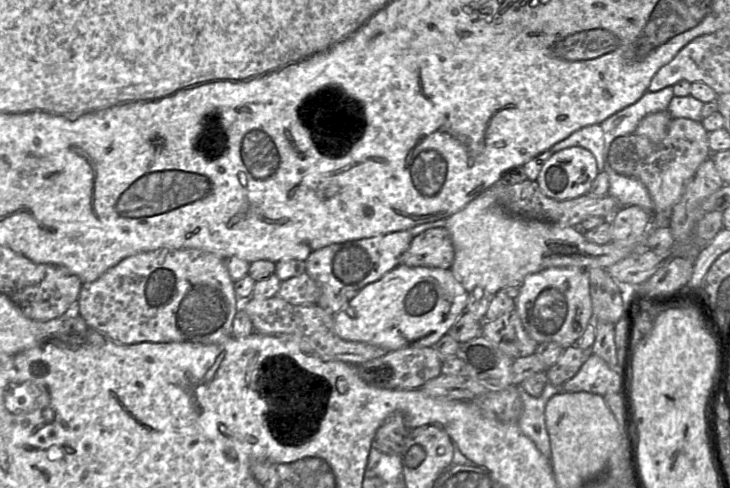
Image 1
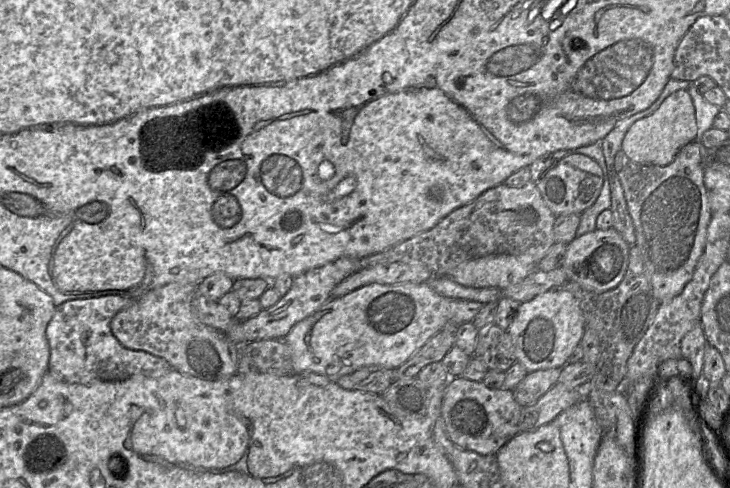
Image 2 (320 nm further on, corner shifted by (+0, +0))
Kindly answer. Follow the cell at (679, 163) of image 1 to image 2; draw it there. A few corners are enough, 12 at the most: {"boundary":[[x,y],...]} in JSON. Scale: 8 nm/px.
{"boundary":[[699,145],[614,168],[658,301],[692,279],[712,218]]}

